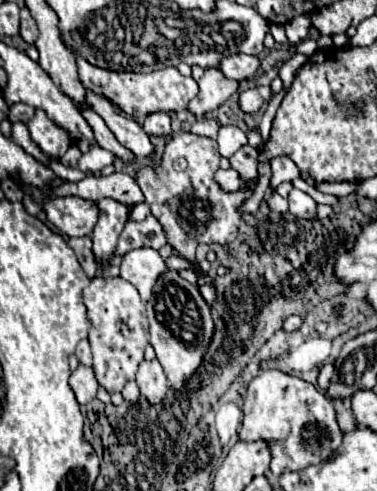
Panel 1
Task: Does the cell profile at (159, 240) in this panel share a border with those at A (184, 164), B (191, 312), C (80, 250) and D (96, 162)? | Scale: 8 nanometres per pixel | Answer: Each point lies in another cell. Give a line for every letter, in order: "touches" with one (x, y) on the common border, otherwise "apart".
A: touches (161, 226)
B: apart
C: apart
D: apart

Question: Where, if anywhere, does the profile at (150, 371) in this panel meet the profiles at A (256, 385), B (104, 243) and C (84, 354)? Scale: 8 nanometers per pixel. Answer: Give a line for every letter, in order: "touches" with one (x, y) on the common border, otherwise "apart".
A: apart
B: apart
C: apart

